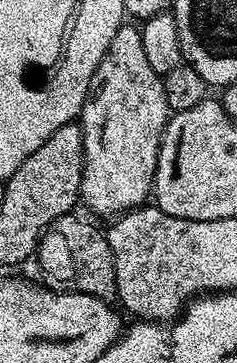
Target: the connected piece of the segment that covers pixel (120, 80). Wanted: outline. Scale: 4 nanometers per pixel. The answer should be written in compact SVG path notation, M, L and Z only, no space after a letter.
M130 25L119 27L117 37L113 37L113 45L109 45L101 65L97 65L91 91L83 106L83 176L79 190L82 206L87 206L99 215L118 217L124 211L132 211L134 207L142 207L148 202L155 185L159 146L168 118L163 80L157 73L153 73L153 68L145 57L140 28Z

